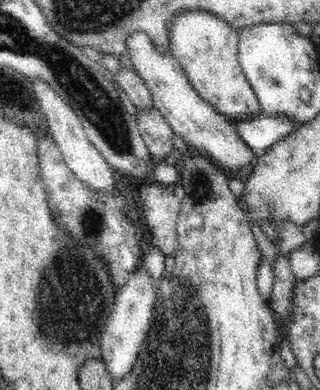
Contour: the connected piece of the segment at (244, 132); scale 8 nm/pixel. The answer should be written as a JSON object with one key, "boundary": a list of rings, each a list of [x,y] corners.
{"boundary":[[[254,112],[242,118],[227,118],[227,121],[237,137],[243,139],[257,157],[300,126],[294,125],[286,117],[273,118],[263,113],[254,115]]]}

